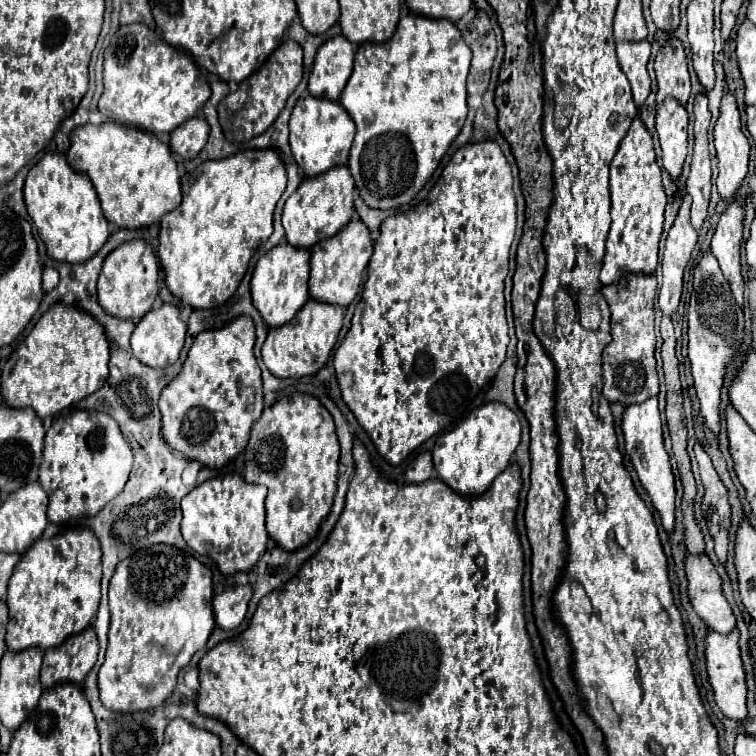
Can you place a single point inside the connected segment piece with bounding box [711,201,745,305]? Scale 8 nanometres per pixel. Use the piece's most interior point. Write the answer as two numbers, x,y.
726,242

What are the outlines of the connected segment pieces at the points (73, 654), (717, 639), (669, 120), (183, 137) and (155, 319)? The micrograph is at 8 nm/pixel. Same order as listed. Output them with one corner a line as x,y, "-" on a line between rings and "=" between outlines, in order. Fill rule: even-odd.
87,627
83,633
69,637
63,645
45,651
41,667
43,687
53,687
57,683
83,683
87,673
97,661
97,633
=
709,629
707,637
705,637
705,659
707,659
709,683
711,683
711,687
715,691
715,701
719,705
719,709
727,717
743,721
743,719
747,719
747,705
745,705
747,683
745,683
745,671
743,671
743,663
741,663
737,641
739,641
739,631
737,629
733,629
727,635
=
665,97
665,101
657,105
655,121
663,151
663,167
677,179
687,155
687,111
675,97
=
197,115
197,117
185,121
183,125
179,125
171,133
171,143
169,145
183,159
193,159
205,147
207,137
209,137
209,125
201,115
=
163,303
159,309
151,309
141,321
137,323
133,335
131,335
131,347
133,355
149,365
149,367
167,367
173,365
179,359
179,353
185,343
185,333
187,333
187,323
181,321
179,309
171,303

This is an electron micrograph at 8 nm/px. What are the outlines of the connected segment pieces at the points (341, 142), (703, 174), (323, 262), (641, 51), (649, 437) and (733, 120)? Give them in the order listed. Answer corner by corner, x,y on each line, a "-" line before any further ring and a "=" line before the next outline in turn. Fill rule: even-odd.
311,95
299,99
291,113
289,127
291,127
289,141
291,141
293,157
299,165
299,169
307,177
317,177
331,167
347,165
349,149
351,149
351,143
355,137
355,125
353,125
353,119
349,117
349,113
337,101
311,97
=
699,93
695,97
695,145
691,157
691,173
687,177
687,193
693,197
691,223
701,229
707,217
709,193
711,193
711,155
707,149
707,129
711,113
707,109
707,95
=
351,221
337,235
313,245
311,279
309,279
311,297
321,303
347,307
359,293
363,273
369,265
371,253
373,253
373,243
369,239
369,229
361,221
=
647,39
643,41
621,41
617,43
617,57
619,65
625,71
631,87
633,87
633,99
637,107
641,107
651,91
651,79
647,73
647,61
649,61
651,45
=
649,397
647,401
639,405
629,405
623,411
623,421
621,421
623,437
625,437
625,451
631,457
631,463
639,475
641,485
649,493
653,507
659,511
661,521
665,531
673,531
675,523
675,479
671,473
669,465
669,455
663,445
663,431
661,431
661,419
659,419
659,409
657,409
657,397
=
729,91
723,93
713,137
715,137
717,167
719,167
717,189
723,199
731,199
747,175
749,141
741,131
737,99

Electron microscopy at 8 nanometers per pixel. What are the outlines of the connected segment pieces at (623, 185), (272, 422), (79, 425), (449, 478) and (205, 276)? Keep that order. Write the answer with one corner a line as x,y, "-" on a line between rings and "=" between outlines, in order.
637,117
623,137
611,161
611,229
601,269
601,283
613,285
625,271
653,273
657,267
659,237
663,231
663,213
667,197
661,183
661,169
655,163
655,149
649,131
=
295,393
283,397
275,405
267,407
263,415
251,427
251,439
245,449
245,481
261,483
269,489
267,493
267,533
277,541
279,547
295,551
307,545
327,517
333,505
337,489
337,467
339,467
339,441
335,435
335,425
331,413
313,395
=
81,409
57,415
45,433
43,461
39,467
39,483
49,495
47,519
59,525
69,519
97,515
123,491
131,473
131,465
131,447
123,439
113,417
101,411
=
487,403
471,411
453,431
441,435
433,449
433,465
441,481
459,495
481,495
493,479
509,465
521,439
521,423
517,415
503,403
=
247,149
221,161
201,163
185,185
183,203
161,219
159,259
169,291
193,309
213,309
223,305
243,279
253,253
273,233
273,211
285,191
285,165
273,149

